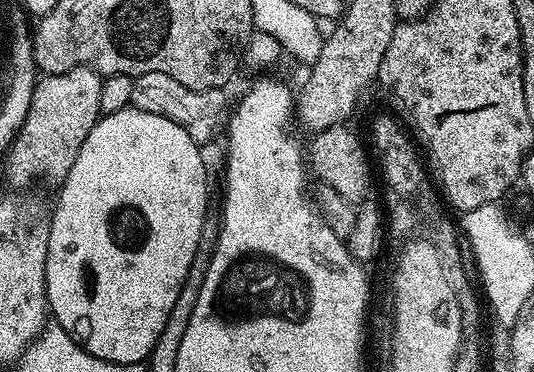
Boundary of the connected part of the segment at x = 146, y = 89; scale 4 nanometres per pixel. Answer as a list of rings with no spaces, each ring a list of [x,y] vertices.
[[[146,73],[136,79],[132,106],[142,109],[142,113],[158,113],[158,117],[166,117],[182,125],[182,129],[190,133],[194,142],[207,145],[214,142],[219,135],[221,138],[230,118],[230,103],[228,107],[228,99],[224,94],[220,89],[195,91],[182,85],[182,81],[174,81],[174,77],[166,77],[166,73]]]

